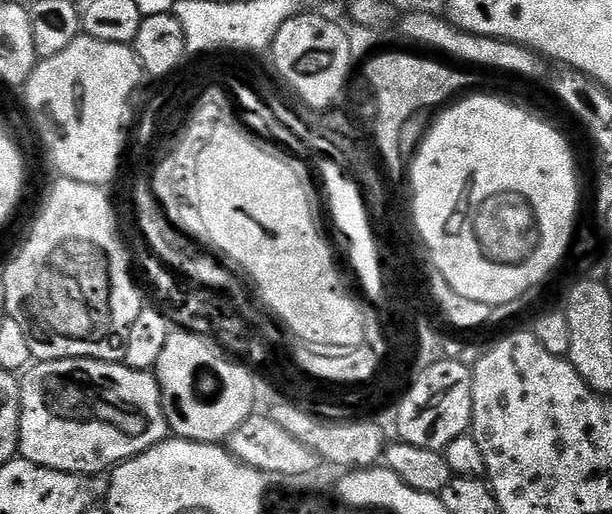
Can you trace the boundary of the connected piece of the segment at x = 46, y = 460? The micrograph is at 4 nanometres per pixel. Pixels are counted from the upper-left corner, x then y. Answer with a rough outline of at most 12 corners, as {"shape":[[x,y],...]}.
{"shape":[[45,359],[18,455],[96,477],[169,435],[152,371]]}

